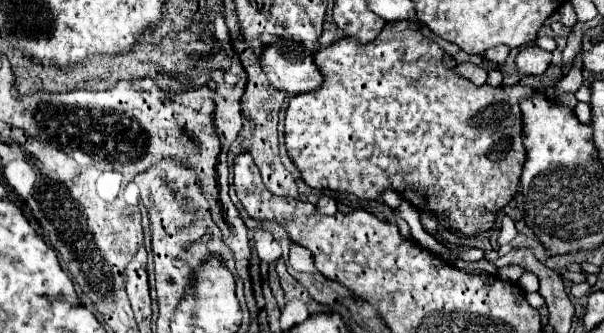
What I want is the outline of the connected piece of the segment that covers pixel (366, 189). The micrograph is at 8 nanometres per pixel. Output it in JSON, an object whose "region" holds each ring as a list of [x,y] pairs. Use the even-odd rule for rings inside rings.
{"region":[[[388,22],[384,30],[374,38],[374,42],[360,44],[354,42],[354,38],[342,38],[334,42],[328,48],[322,48],[316,54],[316,64],[326,76],[326,82],[322,84],[322,90],[314,90],[308,94],[298,94],[290,100],[290,106],[286,110],[284,118],[284,140],[286,140],[286,150],[294,166],[300,170],[302,180],[316,190],[338,190],[338,192],[350,192],[356,194],[358,198],[366,200],[376,200],[384,190],[394,190],[402,198],[406,198],[418,212],[430,212],[438,218],[440,228],[446,230],[456,230],[464,236],[476,236],[482,232],[488,232],[494,228],[498,212],[510,204],[518,190],[522,166],[526,160],[526,150],[522,144],[522,114],[518,102],[522,98],[528,98],[534,94],[530,86],[500,86],[492,88],[488,84],[484,86],[474,86],[468,78],[456,74],[456,62],[450,60],[450,56],[430,38],[420,34],[420,26],[414,22]]]}

